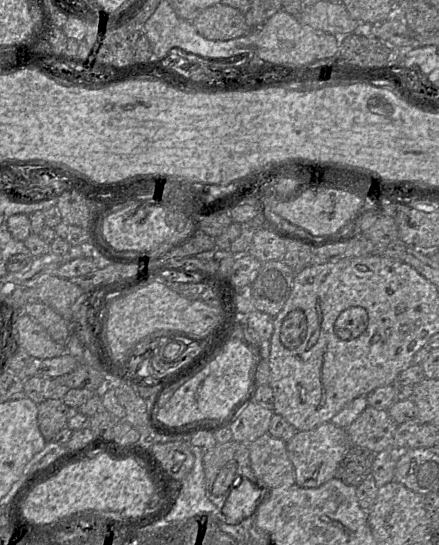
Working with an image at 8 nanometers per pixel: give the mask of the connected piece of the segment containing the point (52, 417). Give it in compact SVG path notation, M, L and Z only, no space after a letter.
M51 398L38 404L38 414L37 414L38 426L46 442L52 441L55 435L61 429L66 427L67 419L71 414L71 412L73 411L77 411L77 410L70 410L70 408L68 408L64 404L61 398Z

